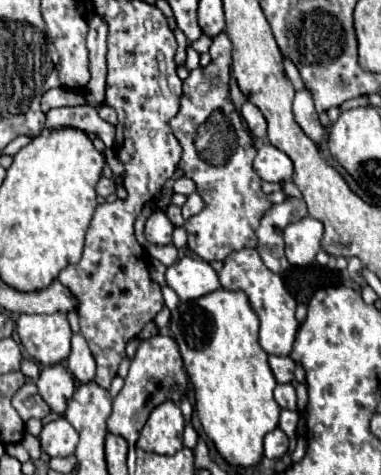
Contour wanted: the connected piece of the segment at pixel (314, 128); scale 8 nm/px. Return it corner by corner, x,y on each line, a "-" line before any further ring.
308,90
296,92
294,118
300,124
300,128
304,130
304,134
320,146
322,140
324,140
324,128
318,120
318,112
314,110
314,102
312,102
312,96
310,96

